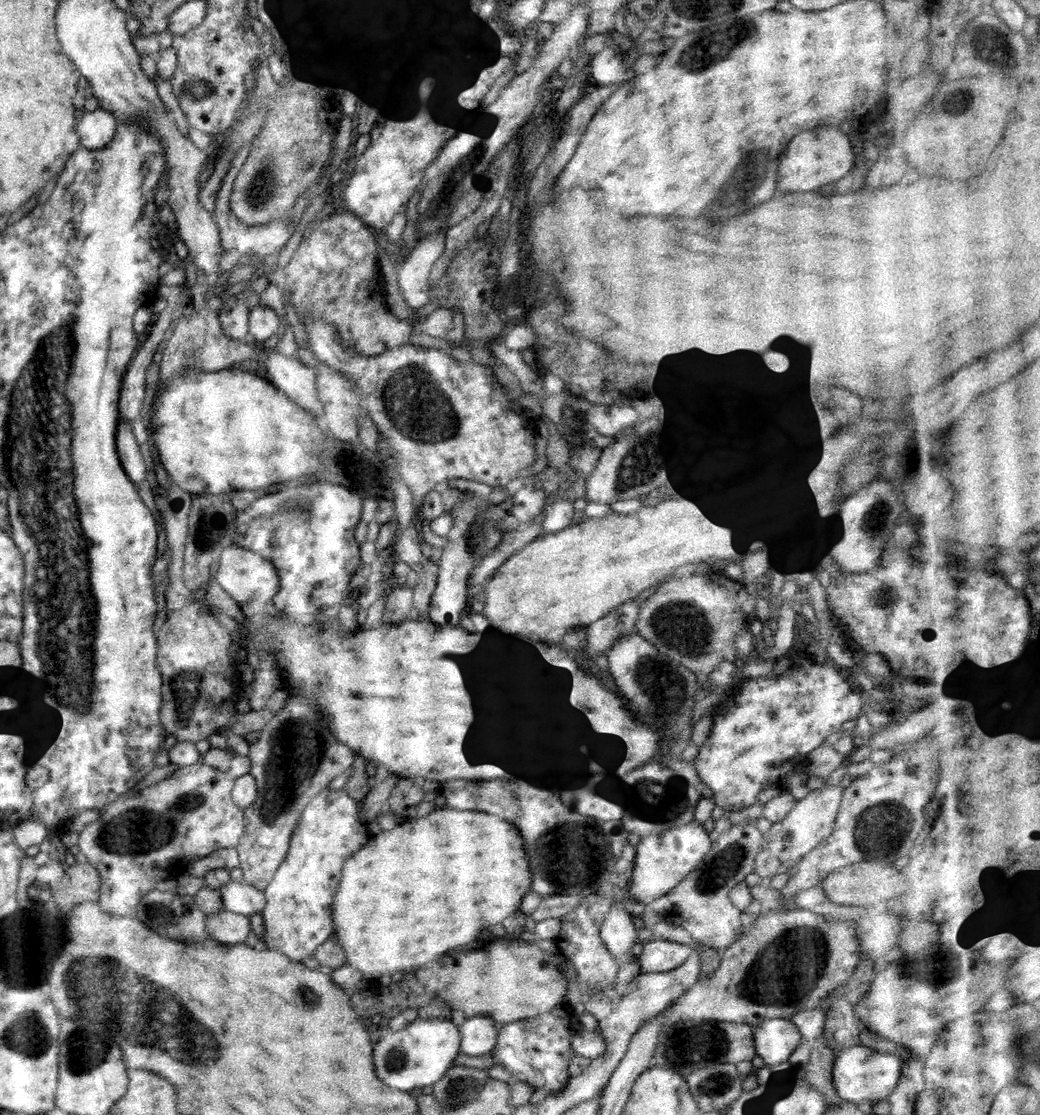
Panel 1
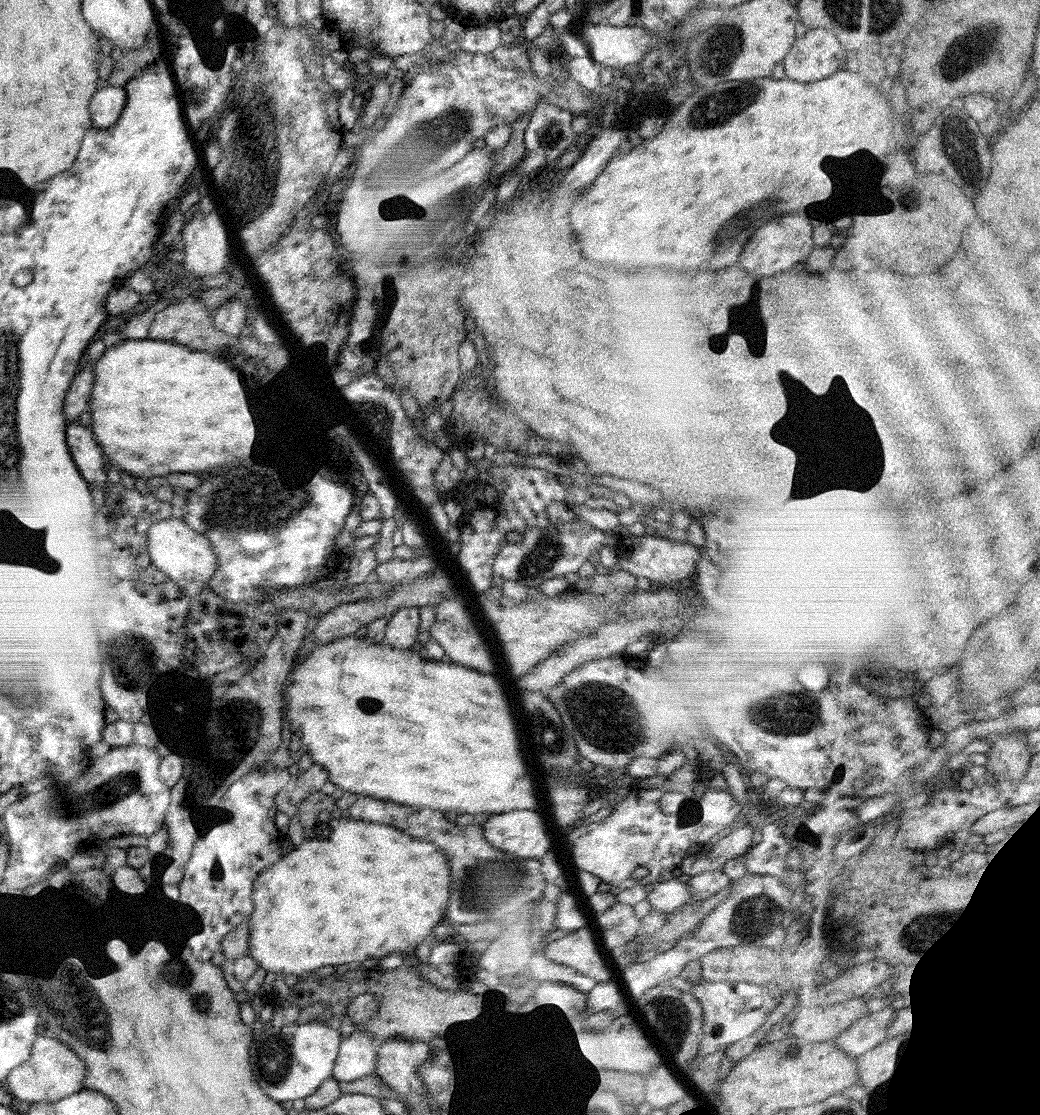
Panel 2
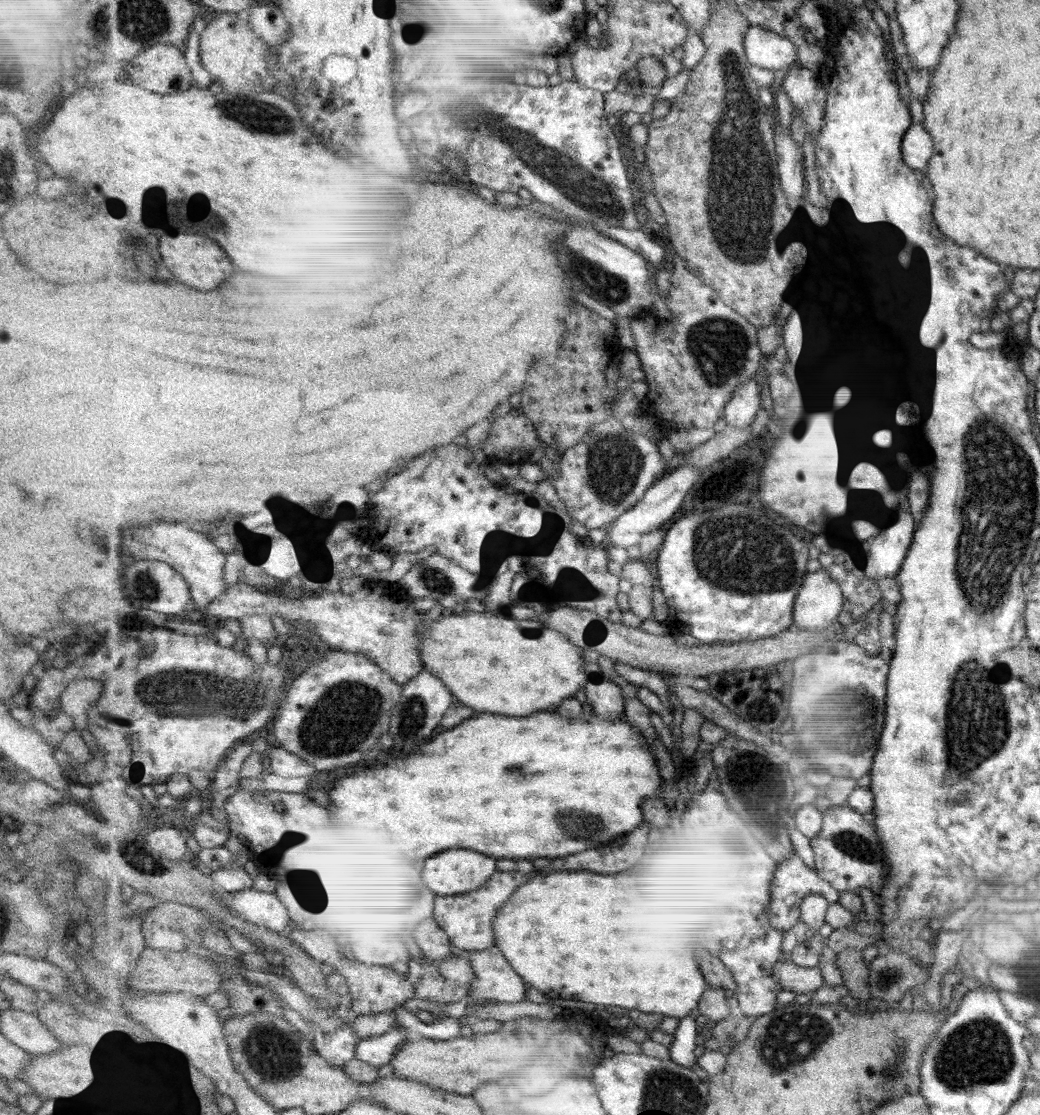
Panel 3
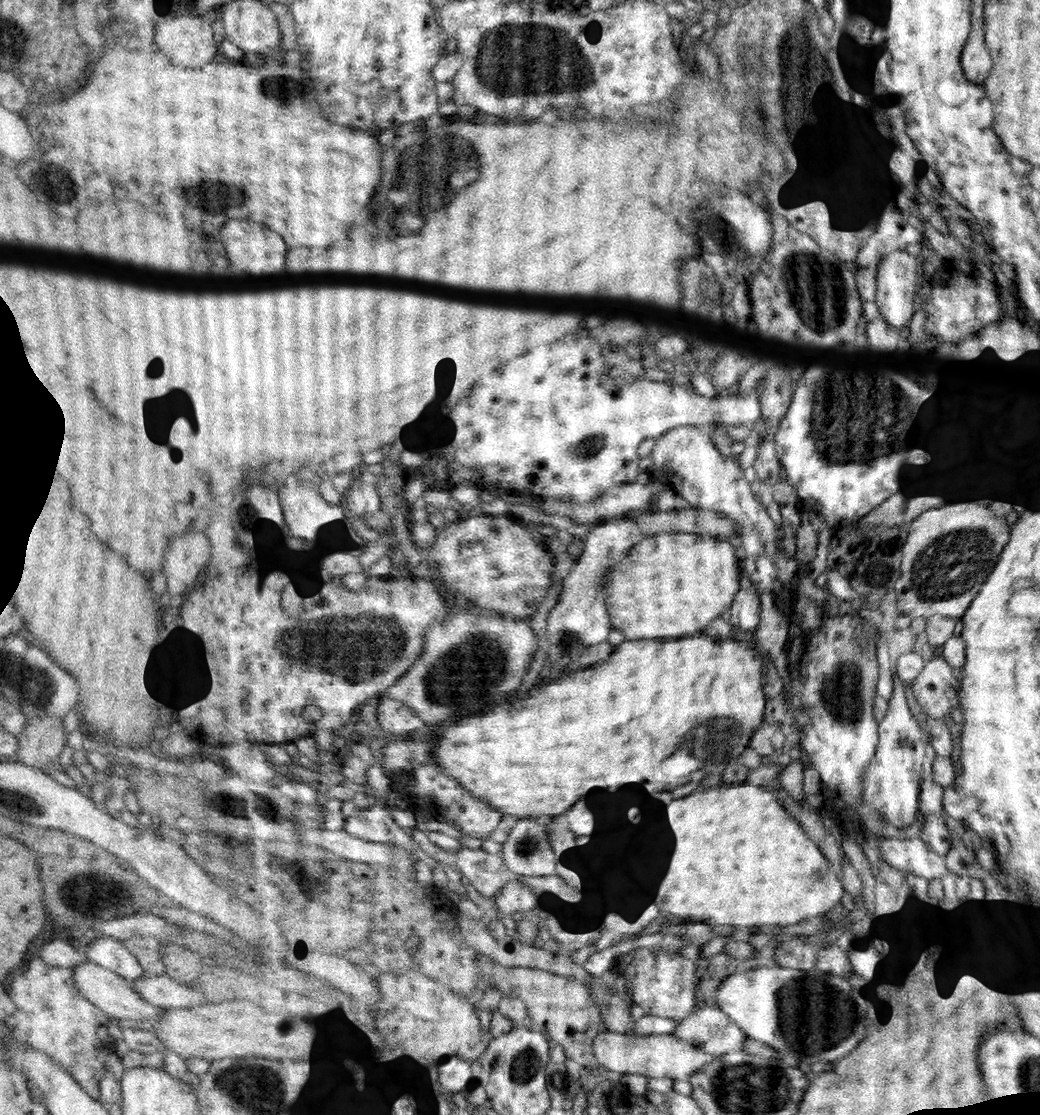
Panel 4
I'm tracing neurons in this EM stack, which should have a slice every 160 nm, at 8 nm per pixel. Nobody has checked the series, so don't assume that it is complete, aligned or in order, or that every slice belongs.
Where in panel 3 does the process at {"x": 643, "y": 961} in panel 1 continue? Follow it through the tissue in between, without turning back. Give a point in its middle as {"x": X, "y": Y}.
{"x": 378, "y": 1051}

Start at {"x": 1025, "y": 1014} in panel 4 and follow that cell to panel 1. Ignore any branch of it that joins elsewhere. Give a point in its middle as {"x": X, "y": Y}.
{"x": 150, "y": 1103}

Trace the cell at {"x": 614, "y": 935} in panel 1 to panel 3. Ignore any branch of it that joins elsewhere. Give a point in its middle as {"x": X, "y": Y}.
{"x": 432, "y": 939}

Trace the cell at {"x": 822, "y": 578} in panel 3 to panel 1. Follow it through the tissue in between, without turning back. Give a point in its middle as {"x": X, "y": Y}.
{"x": 249, "y": 580}

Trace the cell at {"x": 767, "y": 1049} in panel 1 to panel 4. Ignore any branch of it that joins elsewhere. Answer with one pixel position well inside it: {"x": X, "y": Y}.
{"x": 455, "y": 1074}

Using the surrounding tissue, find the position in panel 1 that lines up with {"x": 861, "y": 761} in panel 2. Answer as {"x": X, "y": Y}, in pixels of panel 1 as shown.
{"x": 965, "y": 639}

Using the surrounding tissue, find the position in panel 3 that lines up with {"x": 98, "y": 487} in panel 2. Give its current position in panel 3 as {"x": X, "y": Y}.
{"x": 883, "y": 554}

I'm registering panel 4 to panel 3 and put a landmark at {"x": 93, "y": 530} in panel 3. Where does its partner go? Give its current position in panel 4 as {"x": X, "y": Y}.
{"x": 207, "y": 461}

